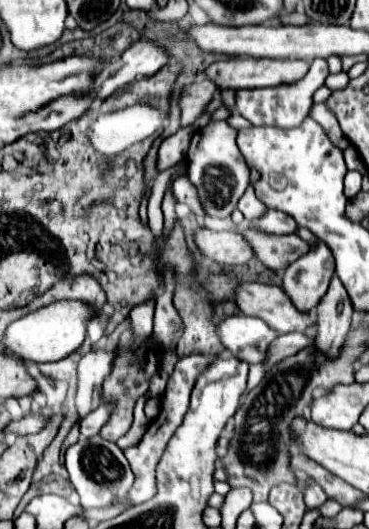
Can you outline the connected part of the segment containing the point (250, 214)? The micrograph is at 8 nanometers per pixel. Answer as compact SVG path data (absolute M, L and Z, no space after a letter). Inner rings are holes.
M251 172L251 184L249 184L247 192L241 196L239 204L237 204L237 208L243 212L243 216L245 216L247 222L255 222L255 218L259 218L267 210L265 204L261 200L257 200L257 196L253 192L253 182L255 180L257 180L257 172Z

